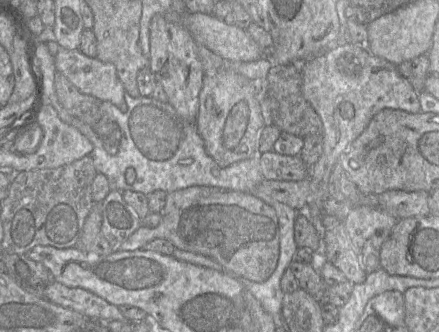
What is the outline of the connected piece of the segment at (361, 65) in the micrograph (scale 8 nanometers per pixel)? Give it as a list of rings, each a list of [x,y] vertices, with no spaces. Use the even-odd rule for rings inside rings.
[[[338,44],[301,63],[302,94],[319,115],[323,124],[323,153],[310,168],[311,192],[306,213],[321,235],[322,206],[328,196],[328,181],[340,156],[365,130],[371,119],[383,109],[421,112],[419,93],[399,73],[397,66],[373,55],[364,45]]]

